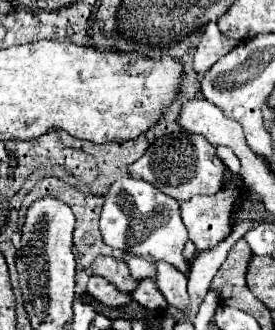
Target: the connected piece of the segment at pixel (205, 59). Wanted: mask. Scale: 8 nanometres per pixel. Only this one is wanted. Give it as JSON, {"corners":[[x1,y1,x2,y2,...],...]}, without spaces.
{"corners":[[210,20,206,24,206,30,204,30,202,38,200,38,200,44,198,44,198,50,196,50,196,56,194,56,194,70,198,74,204,74,208,68,212,68,212,64,218,58,222,58,234,46,240,44,238,40,230,40,222,32,218,32,216,23,216,20]]}

